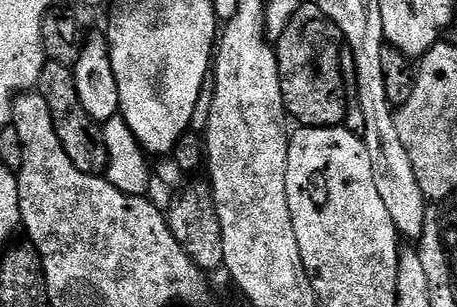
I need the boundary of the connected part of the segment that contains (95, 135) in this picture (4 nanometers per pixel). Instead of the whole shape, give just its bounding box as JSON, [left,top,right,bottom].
[36,60,109,175]

